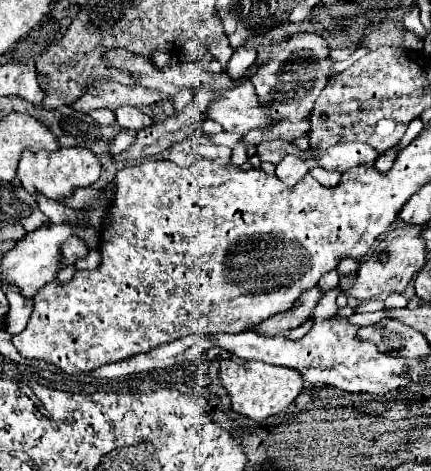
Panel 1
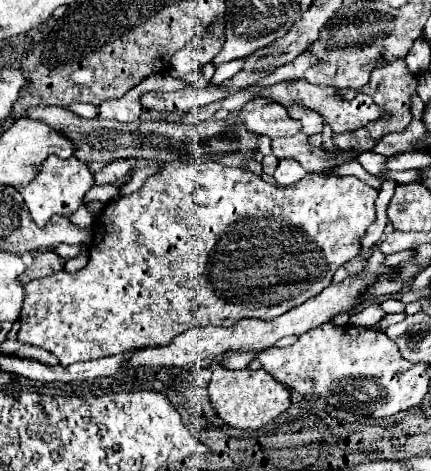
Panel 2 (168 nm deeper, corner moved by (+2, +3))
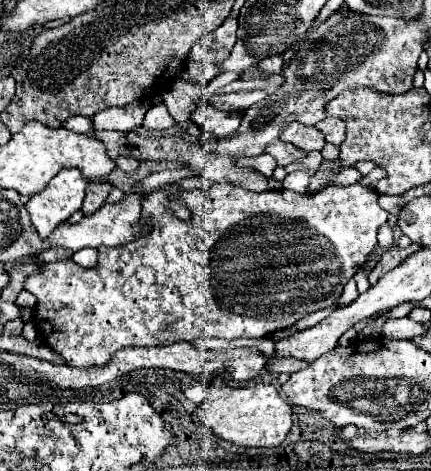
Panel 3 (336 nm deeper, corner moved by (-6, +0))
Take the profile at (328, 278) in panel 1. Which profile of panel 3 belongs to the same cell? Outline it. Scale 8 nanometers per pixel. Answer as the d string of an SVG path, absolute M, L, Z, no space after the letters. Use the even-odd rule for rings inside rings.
M350 279L350 281L346 283L346 287L344 287L344 293L342 293L342 295L340 295L340 299L338 299L338 305L340 305L340 307L346 307L346 305L350 305L352 301L356 301L356 297L358 297L356 281L354 281L354 279Z

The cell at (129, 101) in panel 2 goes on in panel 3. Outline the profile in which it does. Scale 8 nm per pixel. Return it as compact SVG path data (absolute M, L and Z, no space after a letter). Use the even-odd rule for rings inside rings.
M130 103L128 107L110 107L104 111L98 111L92 117L92 129L94 131L134 131L140 127L146 111L150 109L150 103Z

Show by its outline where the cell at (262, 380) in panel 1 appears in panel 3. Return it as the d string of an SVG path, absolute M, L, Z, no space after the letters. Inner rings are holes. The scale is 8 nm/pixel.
M216 377L210 381L206 399L196 413L214 435L238 447L278 447L292 427L292 407L280 397L276 387L266 383L234 389L224 379Z

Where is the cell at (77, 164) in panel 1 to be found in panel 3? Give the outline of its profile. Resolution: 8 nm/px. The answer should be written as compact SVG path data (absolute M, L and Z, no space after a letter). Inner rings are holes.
M64 169L36 197L30 197L26 209L40 239L48 239L60 223L82 207L86 185L88 181L80 171Z

